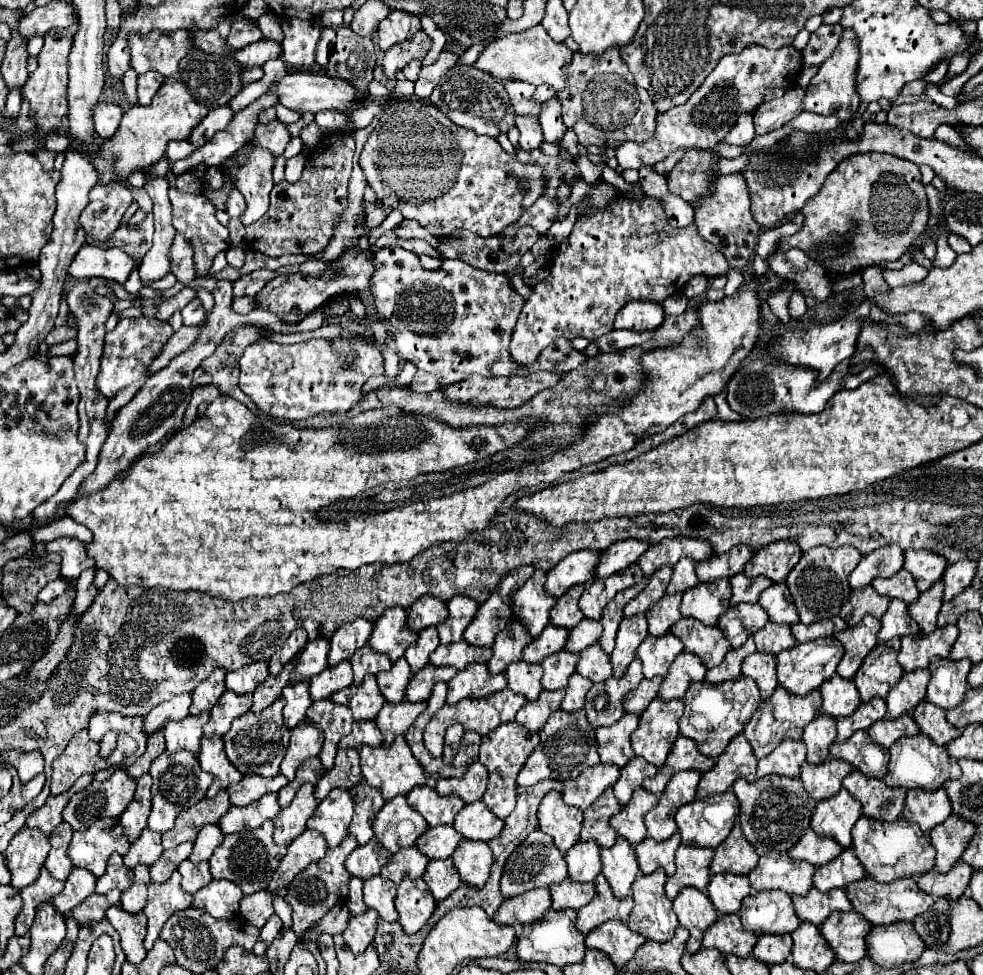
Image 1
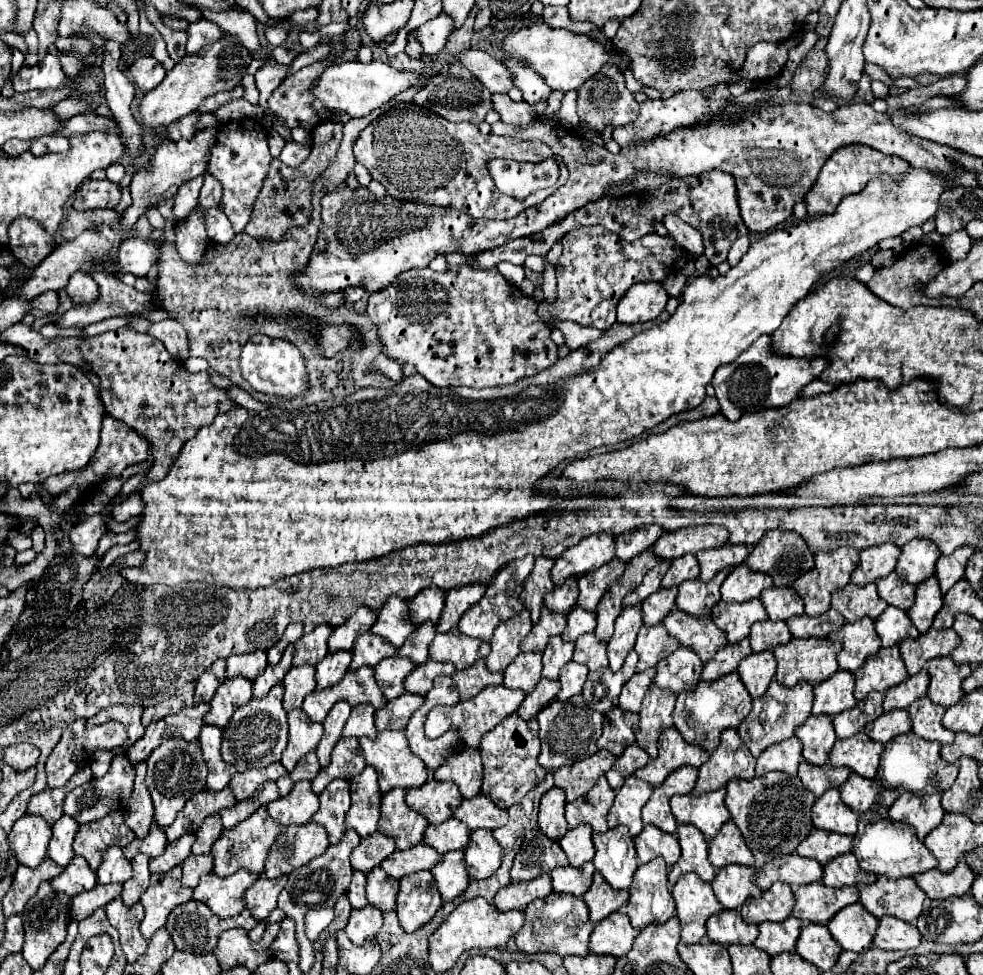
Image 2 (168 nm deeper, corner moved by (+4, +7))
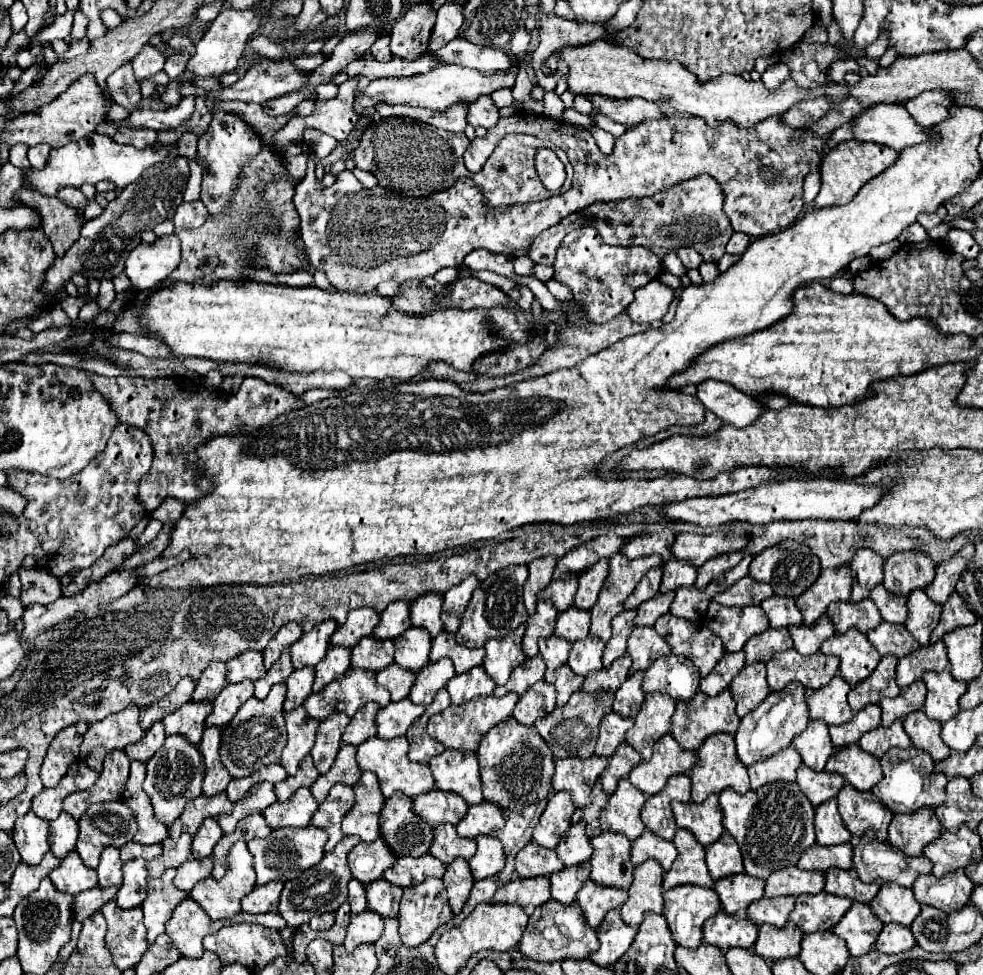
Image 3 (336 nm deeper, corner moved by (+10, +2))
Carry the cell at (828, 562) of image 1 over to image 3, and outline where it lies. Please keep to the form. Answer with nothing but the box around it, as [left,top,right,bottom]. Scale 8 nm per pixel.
[796,566,852,624]

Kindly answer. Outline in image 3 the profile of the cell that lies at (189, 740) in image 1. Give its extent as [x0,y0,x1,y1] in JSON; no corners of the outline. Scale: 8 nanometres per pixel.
[164,702,212,744]

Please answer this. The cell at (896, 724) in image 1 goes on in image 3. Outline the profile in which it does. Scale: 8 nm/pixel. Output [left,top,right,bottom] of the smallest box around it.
[860,720,910,758]

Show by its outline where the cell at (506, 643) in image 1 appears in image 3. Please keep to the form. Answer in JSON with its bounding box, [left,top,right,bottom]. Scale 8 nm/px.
[484,624,526,686]

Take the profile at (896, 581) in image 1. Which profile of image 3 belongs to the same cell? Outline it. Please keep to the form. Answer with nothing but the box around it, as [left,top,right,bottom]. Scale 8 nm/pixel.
[870,584,908,624]

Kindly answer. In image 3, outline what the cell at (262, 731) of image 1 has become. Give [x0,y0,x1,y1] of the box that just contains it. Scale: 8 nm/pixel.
[220,684,286,778]

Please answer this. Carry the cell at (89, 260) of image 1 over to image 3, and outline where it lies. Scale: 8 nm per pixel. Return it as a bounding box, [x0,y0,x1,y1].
[126,234,180,290]

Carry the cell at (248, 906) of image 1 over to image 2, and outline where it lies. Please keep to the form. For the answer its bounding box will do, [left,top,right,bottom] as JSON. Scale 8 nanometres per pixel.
[244,875,286,921]

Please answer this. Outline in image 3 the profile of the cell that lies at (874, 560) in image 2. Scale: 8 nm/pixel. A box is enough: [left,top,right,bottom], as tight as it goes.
[850,548,884,604]

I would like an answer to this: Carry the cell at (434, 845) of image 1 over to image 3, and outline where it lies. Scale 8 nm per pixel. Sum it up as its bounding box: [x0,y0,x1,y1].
[430,824,476,864]

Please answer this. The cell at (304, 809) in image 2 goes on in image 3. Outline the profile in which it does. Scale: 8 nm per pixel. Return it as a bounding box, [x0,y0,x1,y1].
[262,788,318,828]

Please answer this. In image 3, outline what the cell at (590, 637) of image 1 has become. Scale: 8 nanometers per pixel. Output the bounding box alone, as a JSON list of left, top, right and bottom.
[554,606,590,642]

